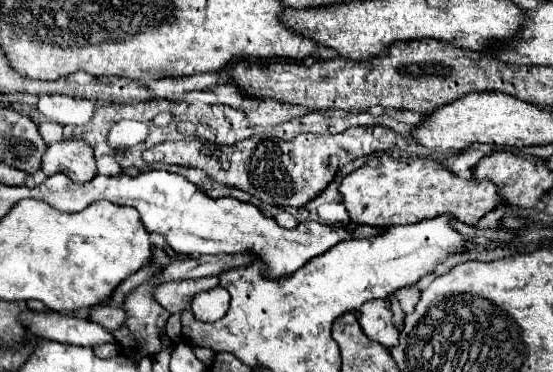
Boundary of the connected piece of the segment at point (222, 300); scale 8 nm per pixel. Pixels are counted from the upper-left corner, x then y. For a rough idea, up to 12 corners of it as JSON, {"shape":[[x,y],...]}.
{"shape":[[221,286],[193,298],[201,322],[215,322],[229,310],[229,292]]}

